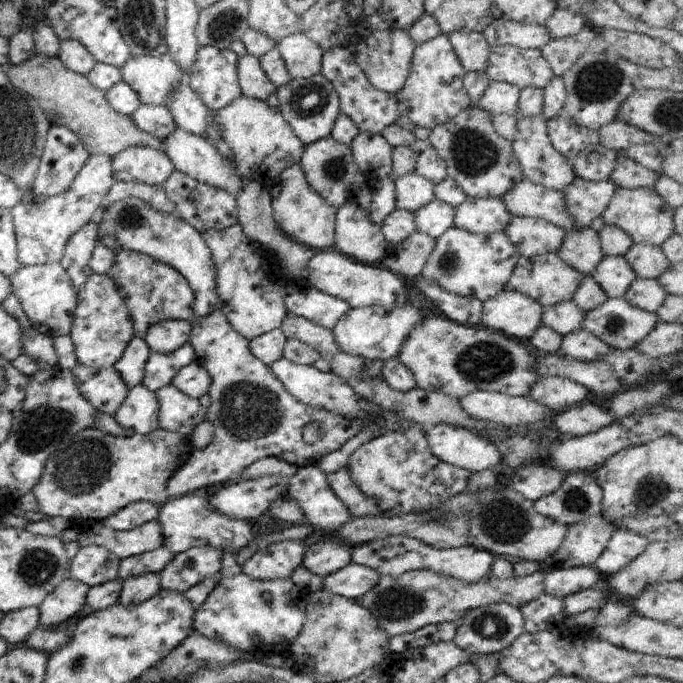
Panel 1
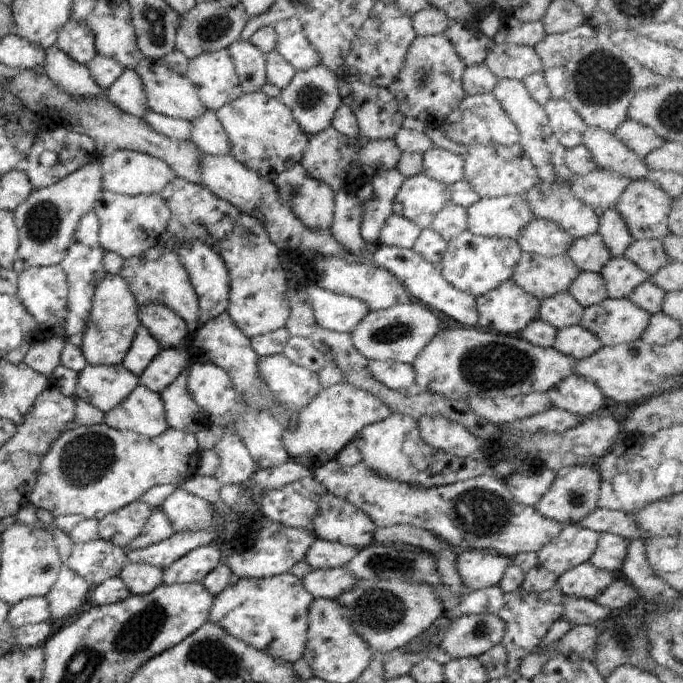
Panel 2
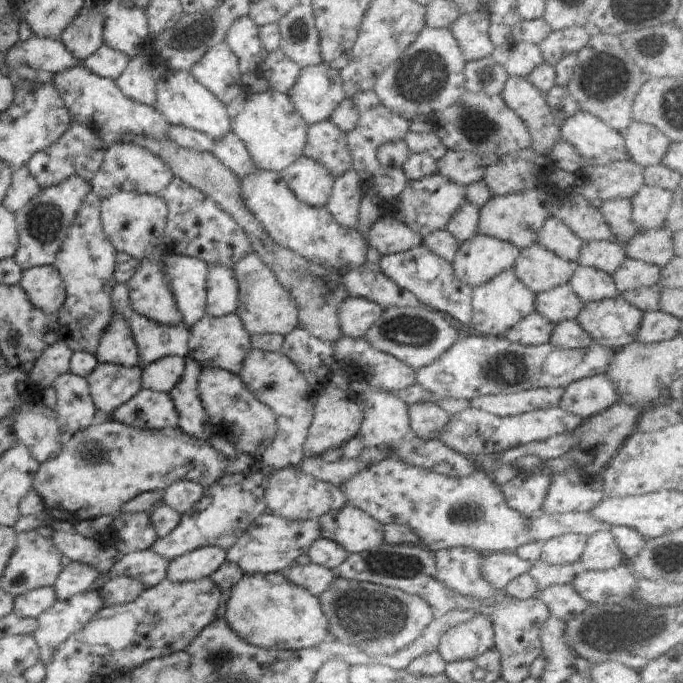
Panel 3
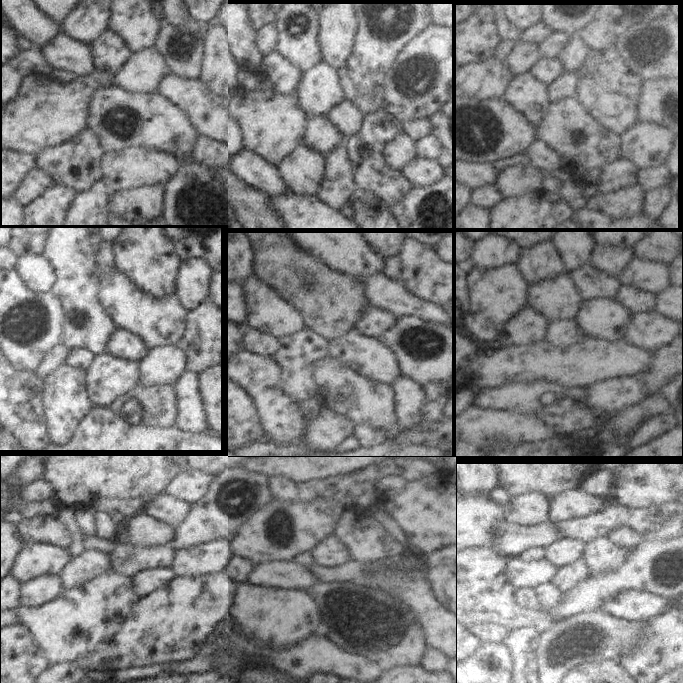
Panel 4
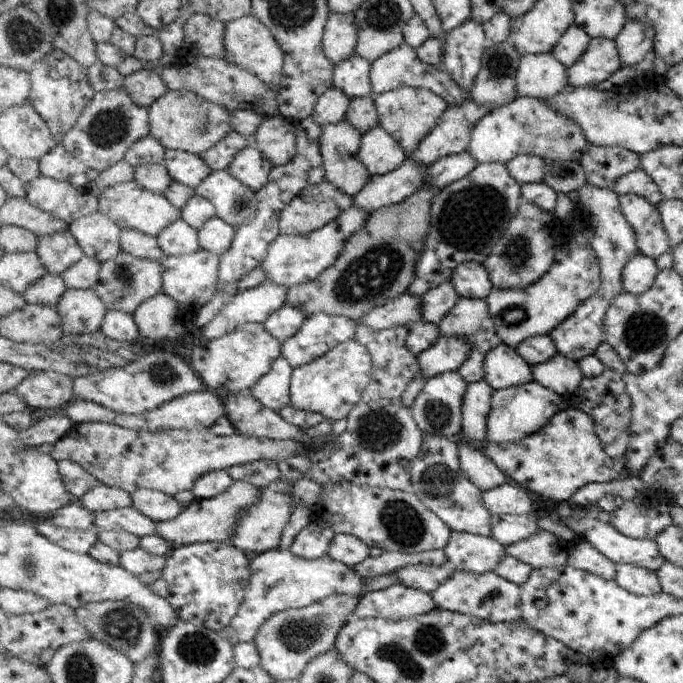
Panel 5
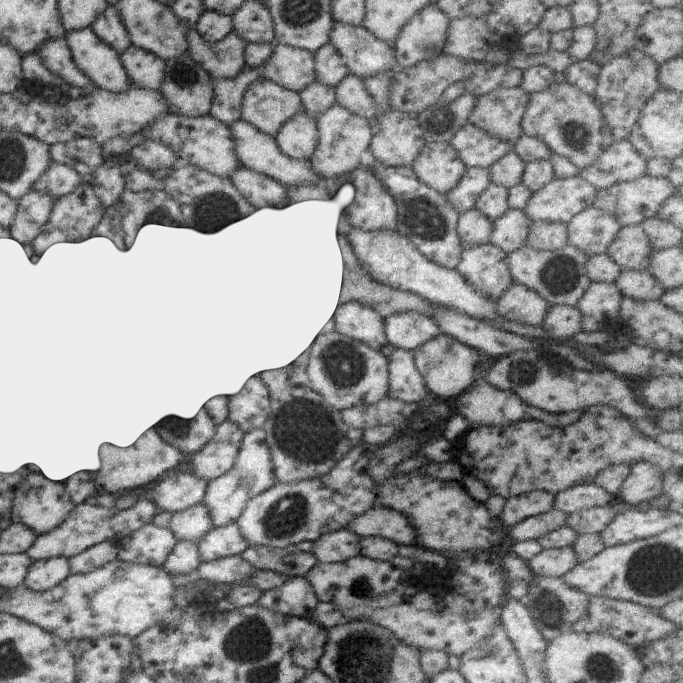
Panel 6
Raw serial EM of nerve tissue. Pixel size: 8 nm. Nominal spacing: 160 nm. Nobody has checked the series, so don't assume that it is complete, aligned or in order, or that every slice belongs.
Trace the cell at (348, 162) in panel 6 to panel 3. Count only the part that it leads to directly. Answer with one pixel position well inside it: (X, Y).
(343, 204)

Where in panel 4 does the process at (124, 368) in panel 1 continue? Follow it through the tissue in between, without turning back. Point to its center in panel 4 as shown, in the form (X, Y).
(158, 322)

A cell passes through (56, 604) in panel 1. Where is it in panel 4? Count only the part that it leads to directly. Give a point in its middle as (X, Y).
(91, 564)

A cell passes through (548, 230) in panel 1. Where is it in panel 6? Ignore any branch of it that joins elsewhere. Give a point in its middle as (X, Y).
(591, 231)

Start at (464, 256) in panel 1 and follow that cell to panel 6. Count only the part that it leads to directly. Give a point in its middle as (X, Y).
(510, 232)

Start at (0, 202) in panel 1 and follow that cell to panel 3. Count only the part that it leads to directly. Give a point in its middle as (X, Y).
(23, 188)

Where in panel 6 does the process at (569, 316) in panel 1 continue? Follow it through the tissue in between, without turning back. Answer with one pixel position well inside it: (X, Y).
(560, 278)

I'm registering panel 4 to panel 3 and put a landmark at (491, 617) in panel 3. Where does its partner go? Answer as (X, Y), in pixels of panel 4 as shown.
(492, 625)

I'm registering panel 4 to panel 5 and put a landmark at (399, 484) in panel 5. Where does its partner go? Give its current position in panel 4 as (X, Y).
(283, 485)

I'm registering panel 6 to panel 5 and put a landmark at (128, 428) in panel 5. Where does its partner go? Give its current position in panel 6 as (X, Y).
(554, 428)

